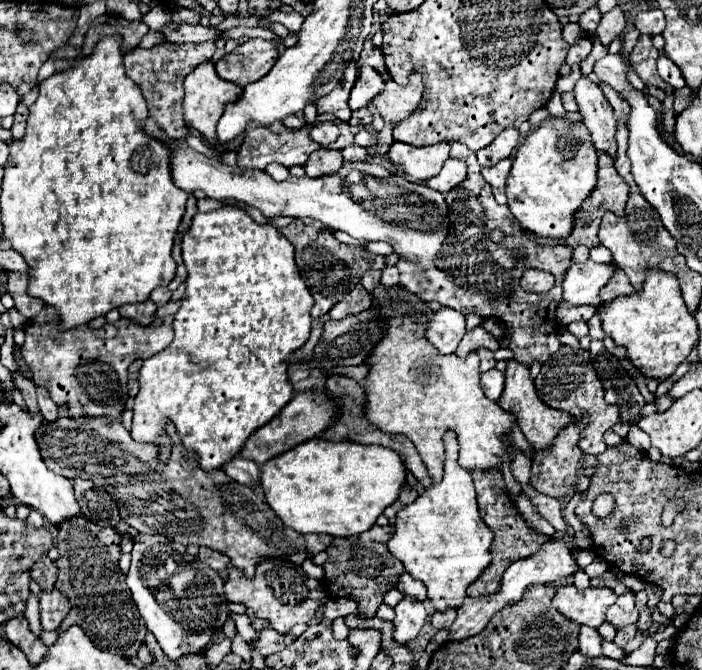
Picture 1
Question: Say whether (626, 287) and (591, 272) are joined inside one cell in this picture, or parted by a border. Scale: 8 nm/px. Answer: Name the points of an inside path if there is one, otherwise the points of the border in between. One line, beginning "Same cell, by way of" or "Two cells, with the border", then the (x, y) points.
Two cells, with the border (603, 303), (599, 293), (601, 292), (601, 289), (610, 281), (610, 278), (613, 276), (613, 273), (615, 272), (615, 267)

